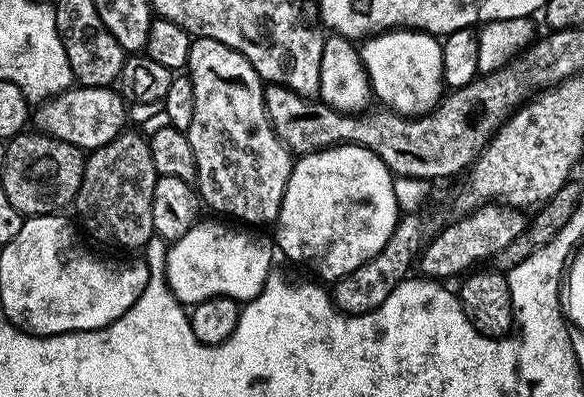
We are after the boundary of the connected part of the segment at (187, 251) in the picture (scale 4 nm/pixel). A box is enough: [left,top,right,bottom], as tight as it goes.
[167,220,273,304]

